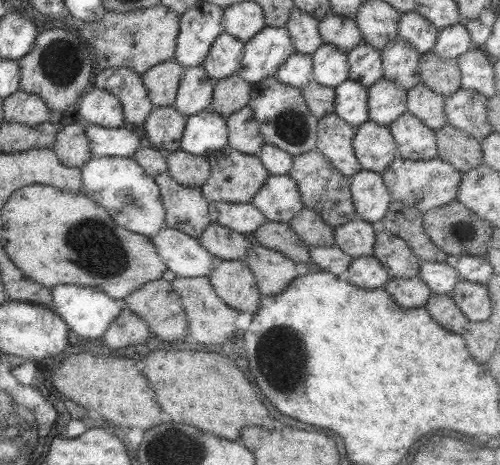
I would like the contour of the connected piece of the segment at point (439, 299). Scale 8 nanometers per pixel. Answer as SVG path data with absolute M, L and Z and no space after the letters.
M431 293L423 307L433 321L451 333L460 335L468 326L469 322L449 296Z

